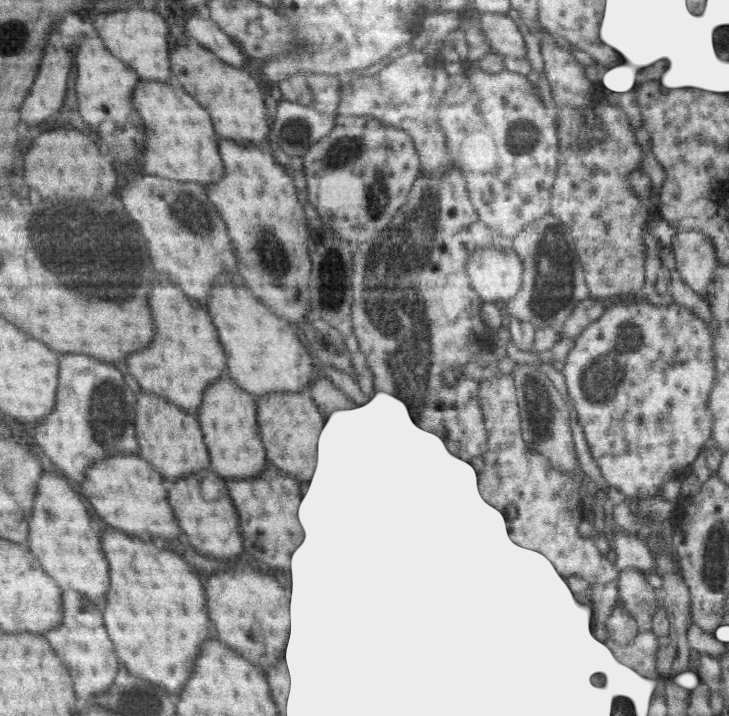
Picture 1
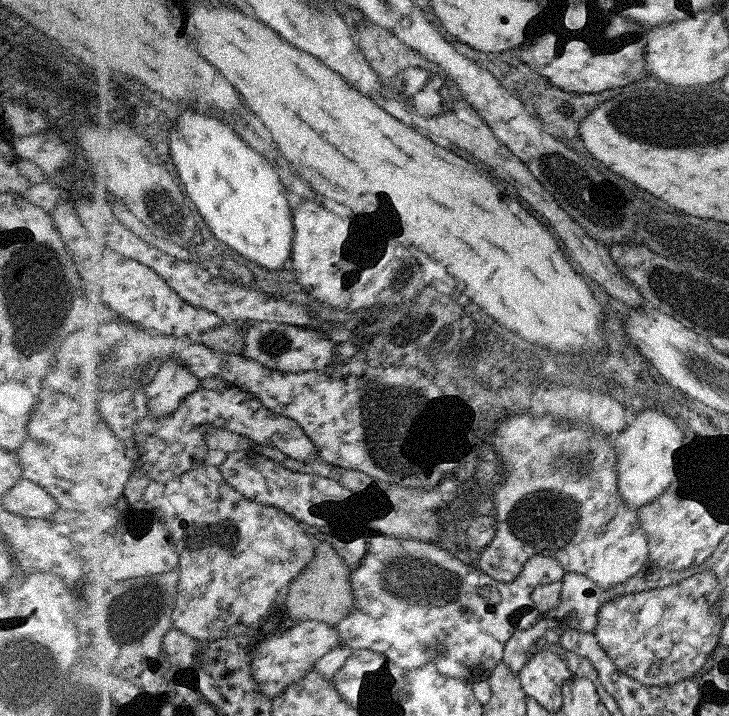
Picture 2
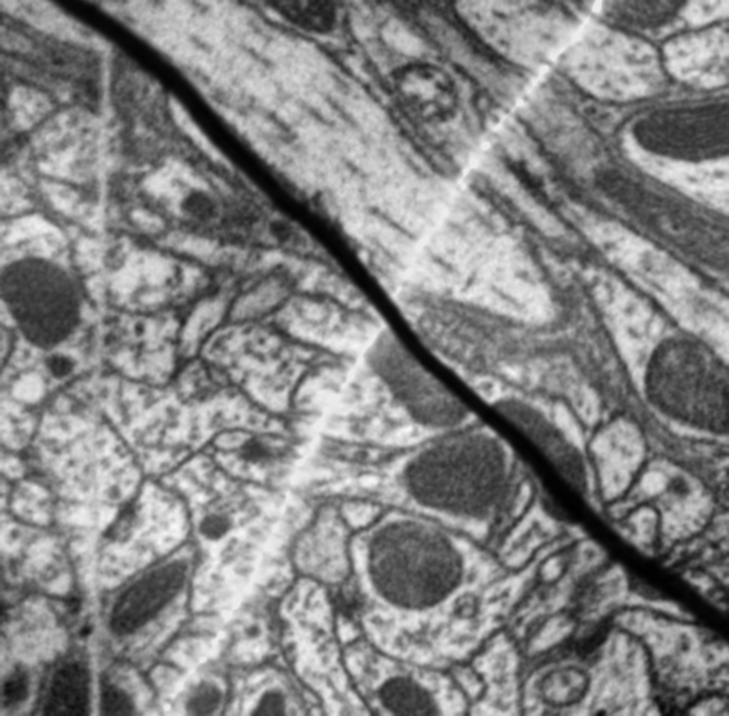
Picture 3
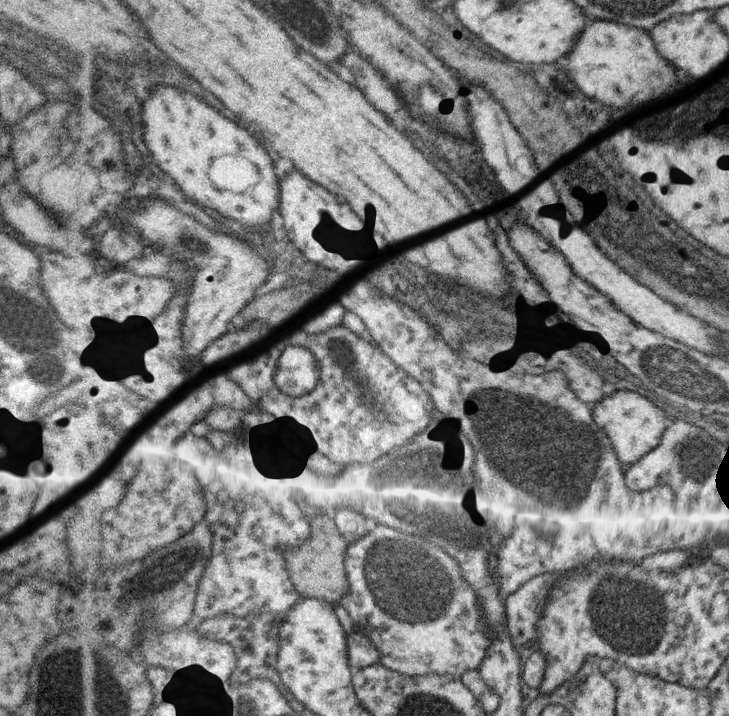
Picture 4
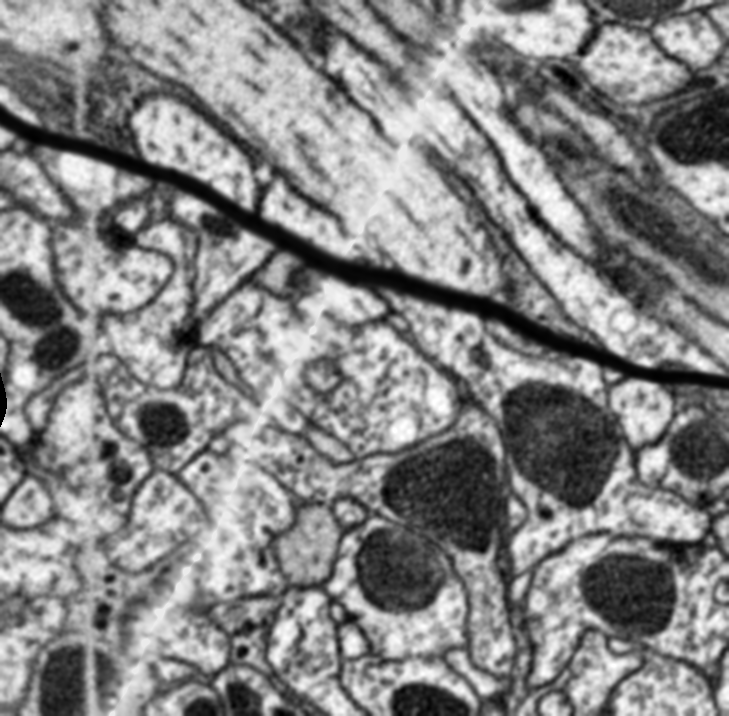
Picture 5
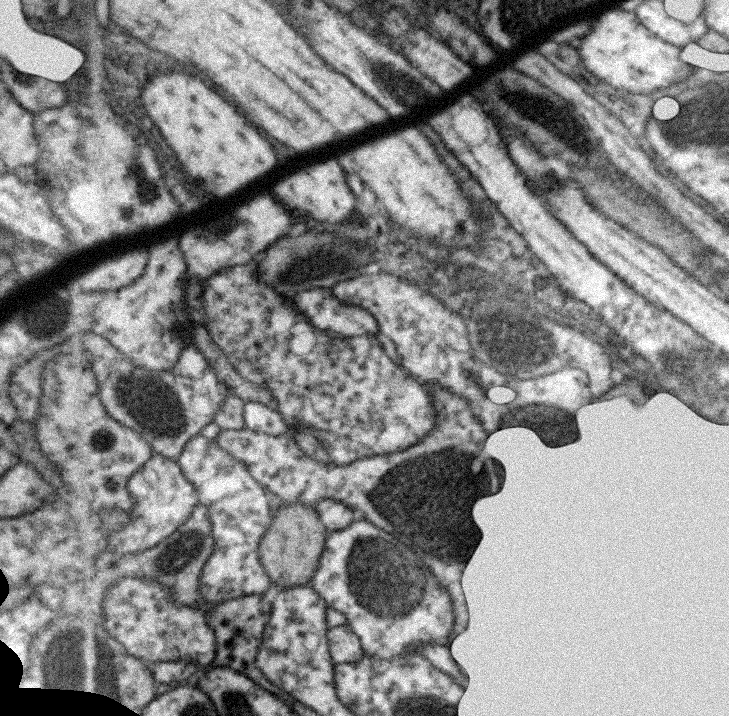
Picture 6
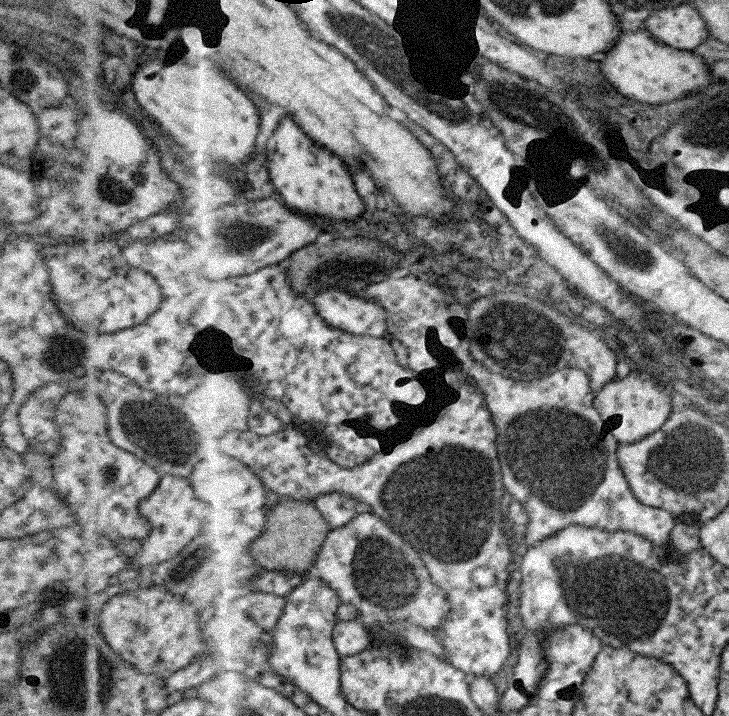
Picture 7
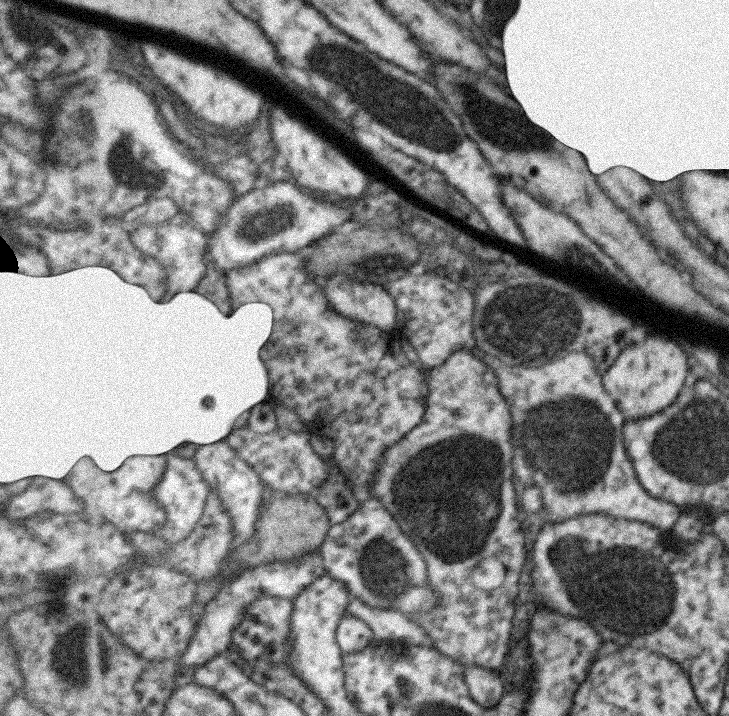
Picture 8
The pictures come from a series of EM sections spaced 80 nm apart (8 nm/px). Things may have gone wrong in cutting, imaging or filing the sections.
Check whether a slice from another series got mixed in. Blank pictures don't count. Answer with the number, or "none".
1

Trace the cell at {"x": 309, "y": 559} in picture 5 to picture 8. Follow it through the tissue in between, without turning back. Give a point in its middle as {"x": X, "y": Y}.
{"x": 294, "y": 525}

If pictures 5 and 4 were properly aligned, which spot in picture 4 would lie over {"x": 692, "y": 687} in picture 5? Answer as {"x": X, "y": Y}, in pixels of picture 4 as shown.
{"x": 682, "y": 711}

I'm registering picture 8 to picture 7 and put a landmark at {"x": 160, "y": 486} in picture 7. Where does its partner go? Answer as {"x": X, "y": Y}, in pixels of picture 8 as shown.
{"x": 163, "y": 471}

